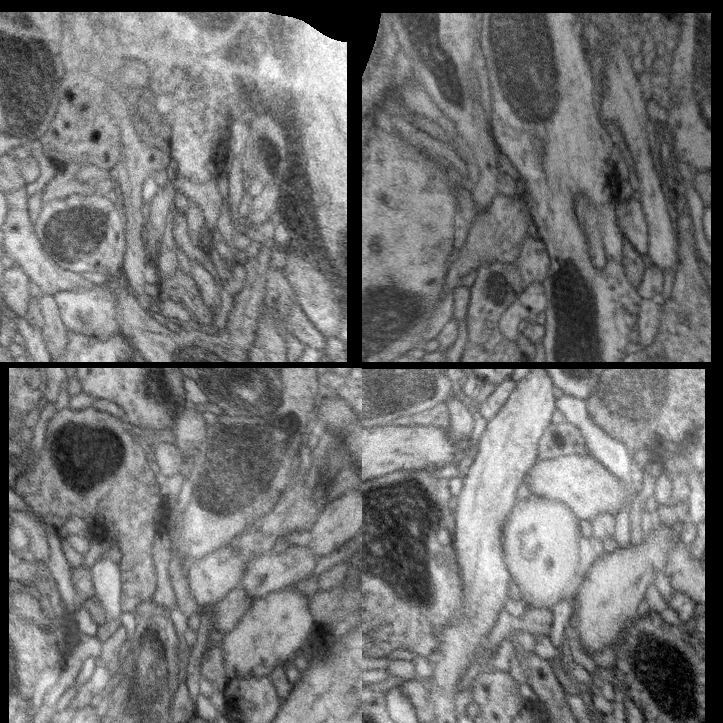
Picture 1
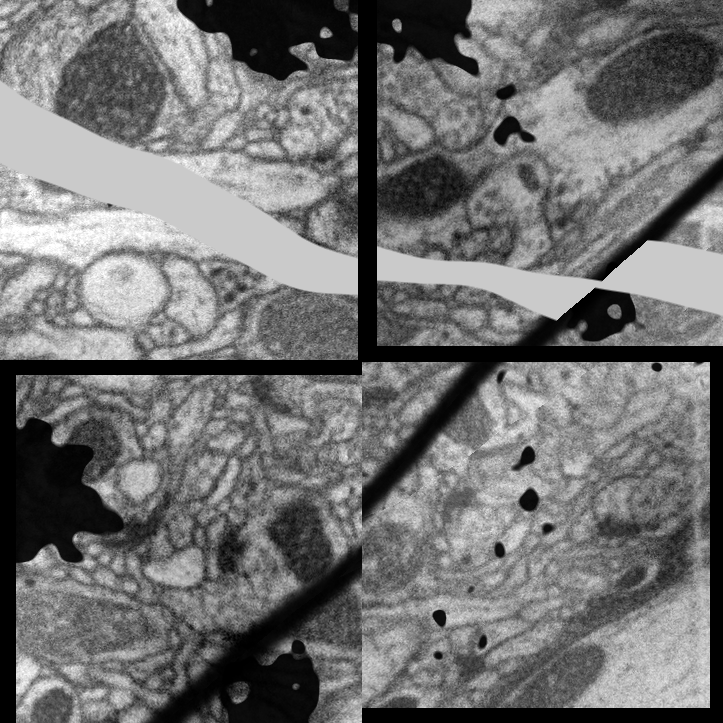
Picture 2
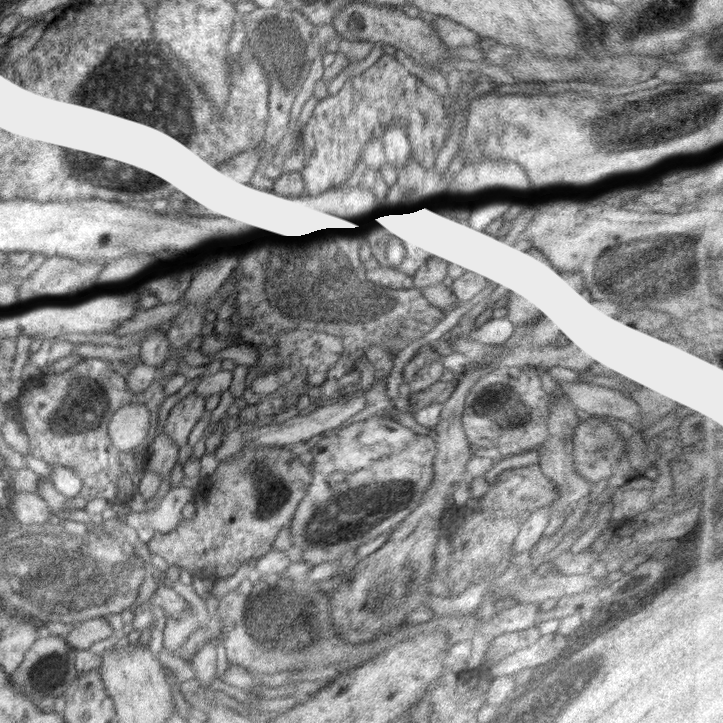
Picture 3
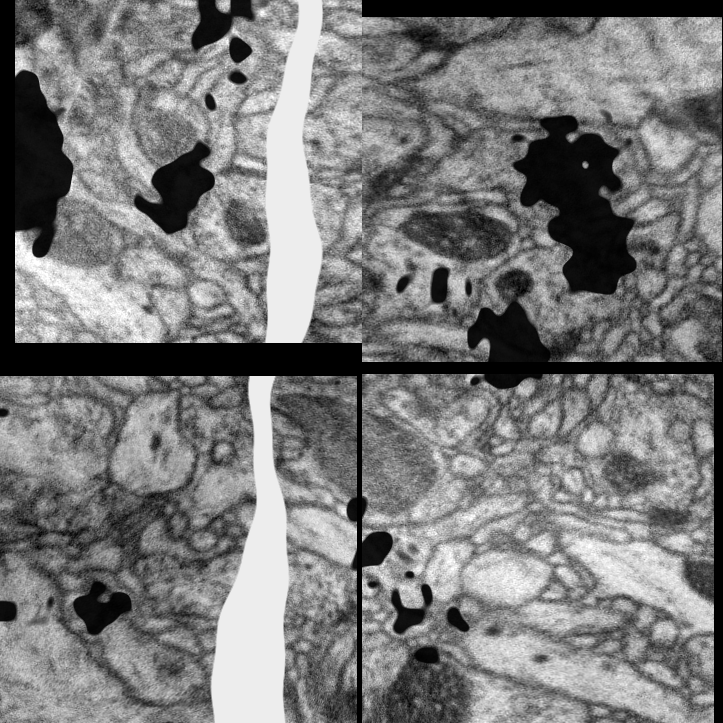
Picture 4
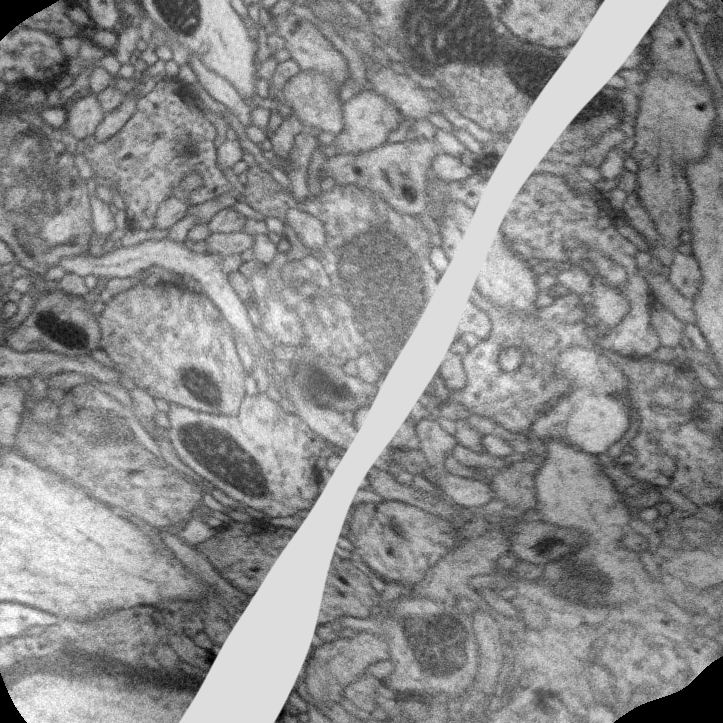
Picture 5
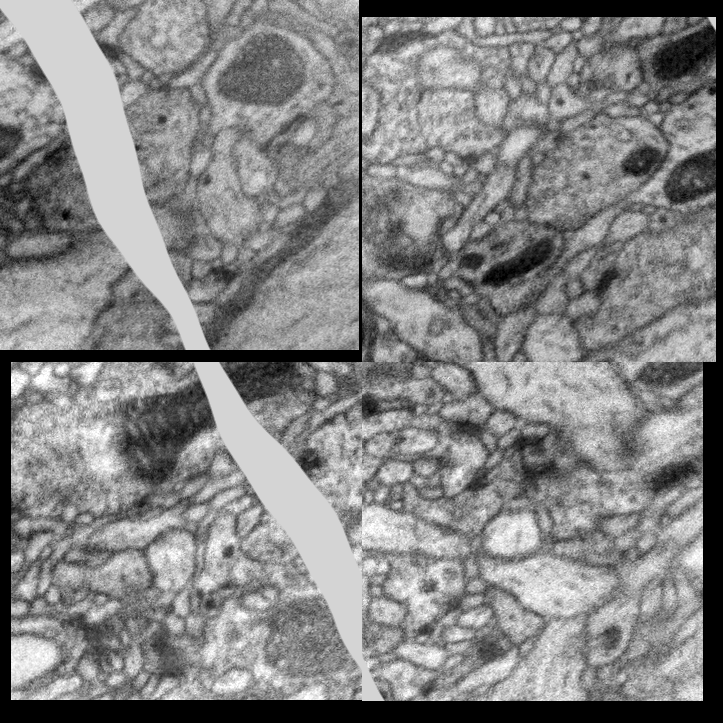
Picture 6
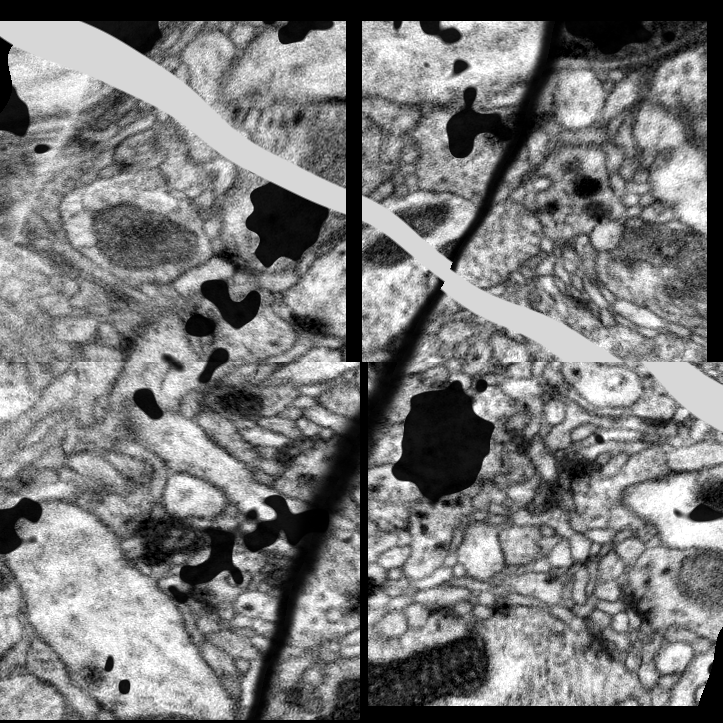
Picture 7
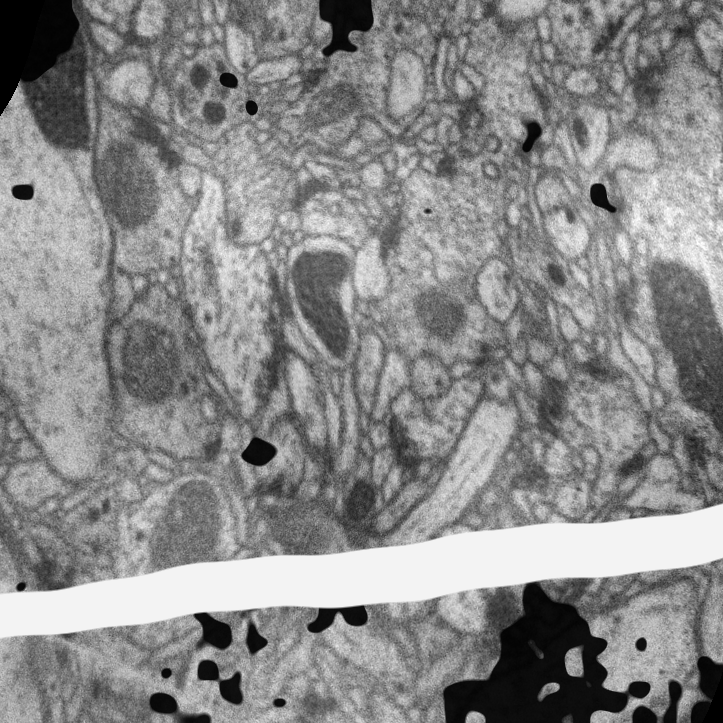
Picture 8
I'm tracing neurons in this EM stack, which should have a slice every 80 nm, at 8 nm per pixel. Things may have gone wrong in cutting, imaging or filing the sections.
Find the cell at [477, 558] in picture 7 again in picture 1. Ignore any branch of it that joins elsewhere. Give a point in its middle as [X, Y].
[582, 482]

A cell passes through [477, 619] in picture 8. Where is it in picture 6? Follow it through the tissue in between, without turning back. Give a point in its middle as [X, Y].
[512, 535]

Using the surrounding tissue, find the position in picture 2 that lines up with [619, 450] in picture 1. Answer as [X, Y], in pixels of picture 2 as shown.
[241, 331]

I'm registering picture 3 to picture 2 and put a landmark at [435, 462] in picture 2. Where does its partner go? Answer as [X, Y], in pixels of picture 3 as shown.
[486, 453]

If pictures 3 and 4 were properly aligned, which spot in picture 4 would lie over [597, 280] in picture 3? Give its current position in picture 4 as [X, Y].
[118, 248]

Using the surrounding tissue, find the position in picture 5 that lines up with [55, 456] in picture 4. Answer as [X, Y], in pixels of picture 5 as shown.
[692, 446]

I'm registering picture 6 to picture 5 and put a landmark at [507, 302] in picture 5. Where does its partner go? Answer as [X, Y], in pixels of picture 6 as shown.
[372, 533]

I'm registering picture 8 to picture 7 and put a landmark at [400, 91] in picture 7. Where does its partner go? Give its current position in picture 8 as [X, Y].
[97, 299]

